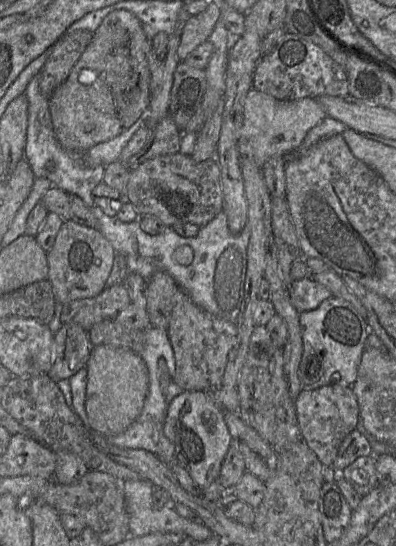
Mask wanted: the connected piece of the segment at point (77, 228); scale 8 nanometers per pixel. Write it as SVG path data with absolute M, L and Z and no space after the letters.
M69 219L62 223L54 244L46 255L47 279L52 286L56 301L63 305L70 301L95 297L106 288L115 250L98 229L77 224Z

